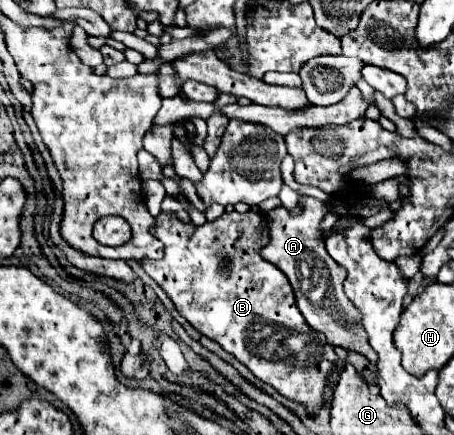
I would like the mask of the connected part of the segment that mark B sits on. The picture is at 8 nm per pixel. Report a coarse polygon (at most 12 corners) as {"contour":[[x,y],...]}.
{"contour":[[163,211],[141,265],[199,333],[315,415],[333,365],[267,217],[197,227]]}

